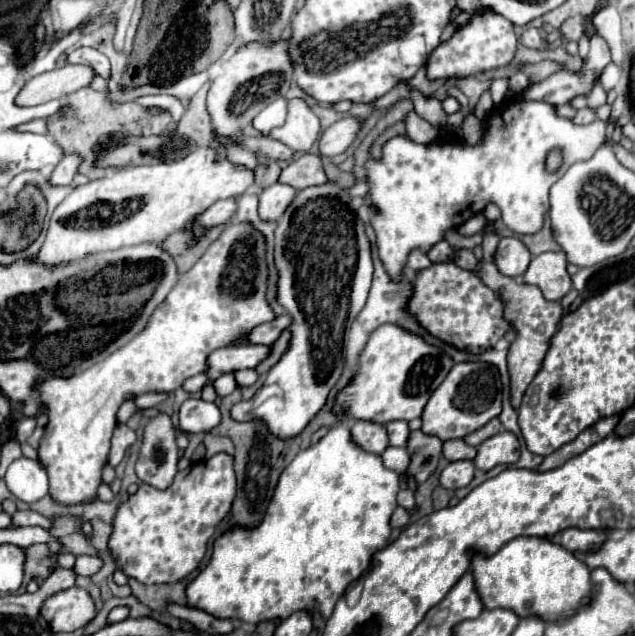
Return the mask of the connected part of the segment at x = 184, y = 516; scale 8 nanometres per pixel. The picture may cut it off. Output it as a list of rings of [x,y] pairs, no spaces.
[[[219,453],[211,459],[195,463],[187,471],[179,471],[175,481],[167,489],[155,489],[147,483],[141,483],[137,493],[133,493],[125,503],[121,503],[113,517],[113,531],[109,537],[109,553],[117,561],[119,569],[141,583],[175,583],[187,577],[203,559],[207,541],[215,533],[217,523],[227,515],[235,497],[235,473],[233,473],[233,457]]]

